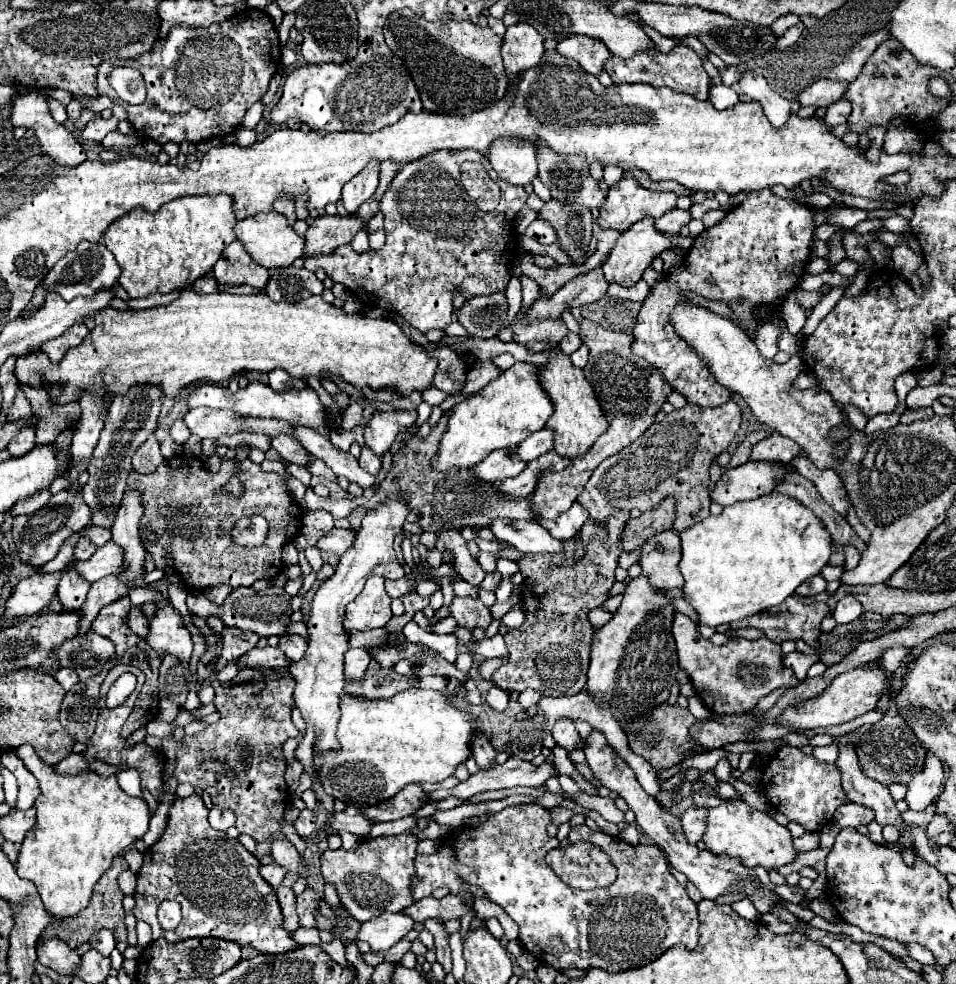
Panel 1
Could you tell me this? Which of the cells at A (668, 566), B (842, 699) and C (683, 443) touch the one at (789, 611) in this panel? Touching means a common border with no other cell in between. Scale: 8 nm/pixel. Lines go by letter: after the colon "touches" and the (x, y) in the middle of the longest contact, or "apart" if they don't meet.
A: apart
B: apart
C: apart

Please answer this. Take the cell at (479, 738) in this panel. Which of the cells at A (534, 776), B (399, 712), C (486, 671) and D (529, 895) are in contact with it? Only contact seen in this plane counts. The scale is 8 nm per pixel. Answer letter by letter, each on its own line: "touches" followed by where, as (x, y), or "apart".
A: touches (487, 767)
B: touches (470, 740)
C: apart
D: apart

